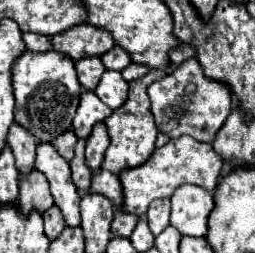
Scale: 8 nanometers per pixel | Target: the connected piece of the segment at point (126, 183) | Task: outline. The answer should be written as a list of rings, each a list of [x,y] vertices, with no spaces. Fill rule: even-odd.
[[[184,135],[174,141],[168,141],[160,149],[156,149],[144,165],[134,167],[134,169],[126,169],[124,173],[120,173],[120,179],[114,173],[98,171],[92,179],[90,193],[106,195],[116,209],[120,209],[124,203],[124,211],[142,217],[154,199],[170,197],[184,183],[200,185],[212,193],[218,183],[218,175],[222,171],[222,165],[224,165],[224,161],[220,161],[220,157],[216,157],[216,153],[212,153],[212,145],[202,143],[202,141],[194,141],[192,137]],[[120,181],[122,181],[122,185],[120,185]],[[122,187],[124,187],[124,195],[122,195]]]

